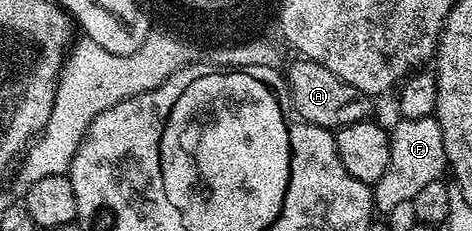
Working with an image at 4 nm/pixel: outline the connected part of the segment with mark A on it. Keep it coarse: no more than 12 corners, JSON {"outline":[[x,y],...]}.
{"outline":[[296,58],[286,71],[301,121],[336,132],[367,121],[373,99],[328,68]]}

